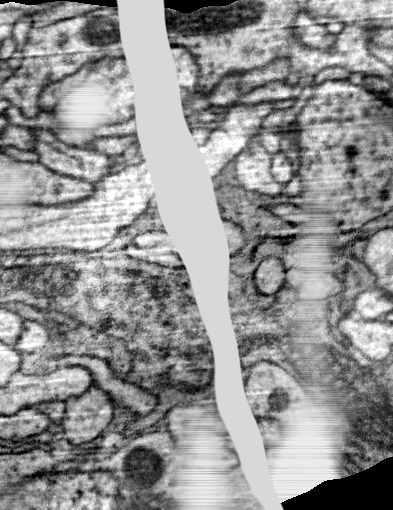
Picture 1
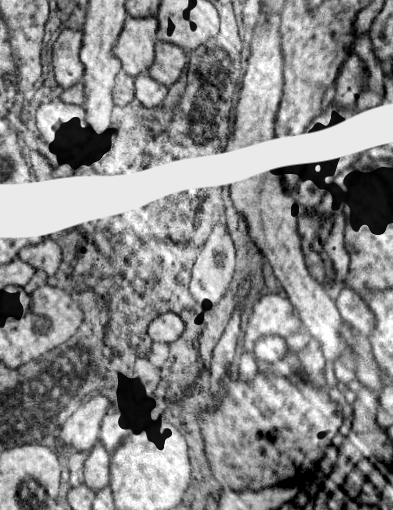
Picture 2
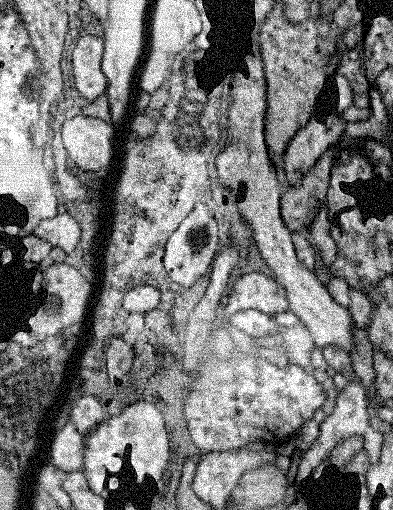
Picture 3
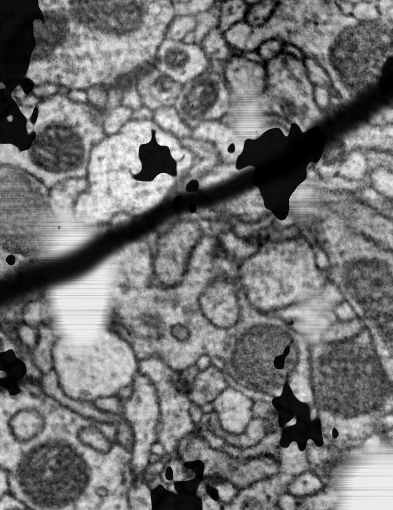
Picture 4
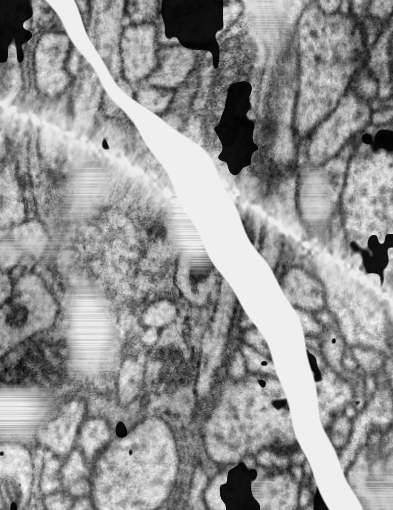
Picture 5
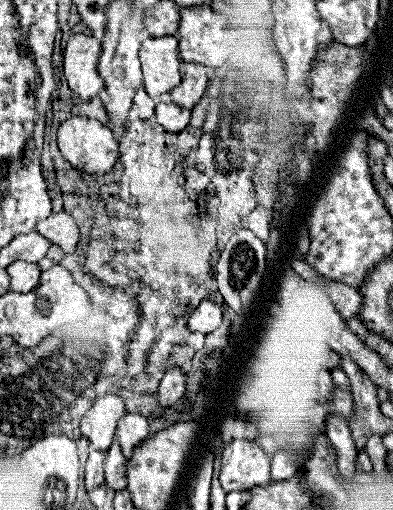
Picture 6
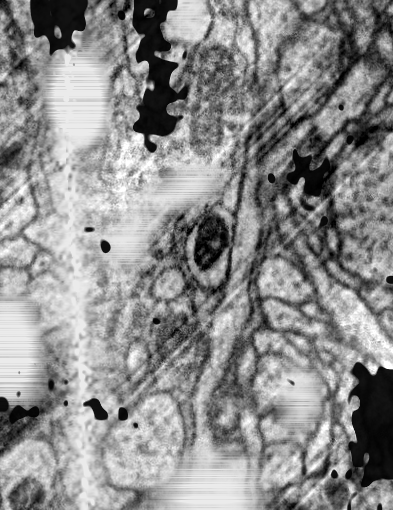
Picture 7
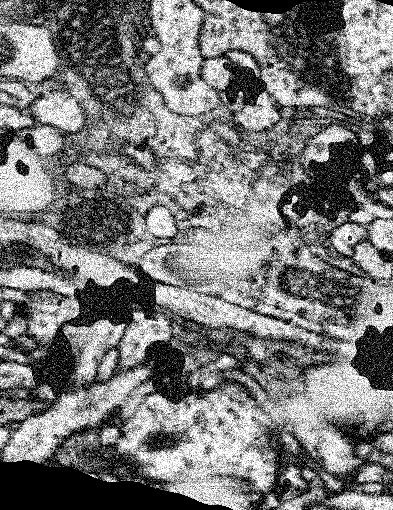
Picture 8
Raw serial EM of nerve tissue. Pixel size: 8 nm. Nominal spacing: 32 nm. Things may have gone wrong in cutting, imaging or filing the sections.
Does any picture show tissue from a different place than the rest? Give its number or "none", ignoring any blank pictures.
4

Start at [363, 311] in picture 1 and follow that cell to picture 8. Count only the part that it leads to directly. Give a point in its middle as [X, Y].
[44, 141]

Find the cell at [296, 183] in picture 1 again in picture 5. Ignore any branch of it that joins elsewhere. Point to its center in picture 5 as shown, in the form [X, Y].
[236, 368]

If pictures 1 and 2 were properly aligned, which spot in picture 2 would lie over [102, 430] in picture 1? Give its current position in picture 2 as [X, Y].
[43, 137]

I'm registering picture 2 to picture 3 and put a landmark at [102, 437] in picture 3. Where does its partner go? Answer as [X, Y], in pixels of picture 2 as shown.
[126, 453]

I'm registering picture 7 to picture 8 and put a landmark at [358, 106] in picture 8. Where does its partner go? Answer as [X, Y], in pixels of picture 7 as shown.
[24, 135]

